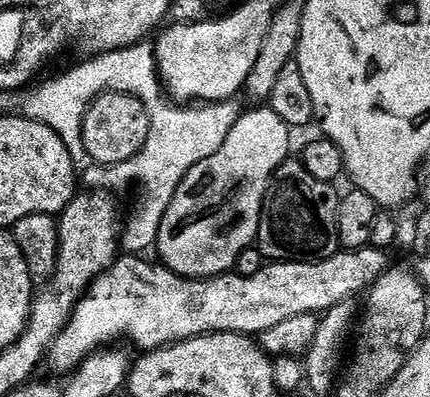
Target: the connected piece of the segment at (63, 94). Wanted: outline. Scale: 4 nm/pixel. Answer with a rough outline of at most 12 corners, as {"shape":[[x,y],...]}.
{"shape":[[83,60],[27,90],[23,117],[54,129],[76,171],[94,164],[82,141],[90,103],[107,92]]}

